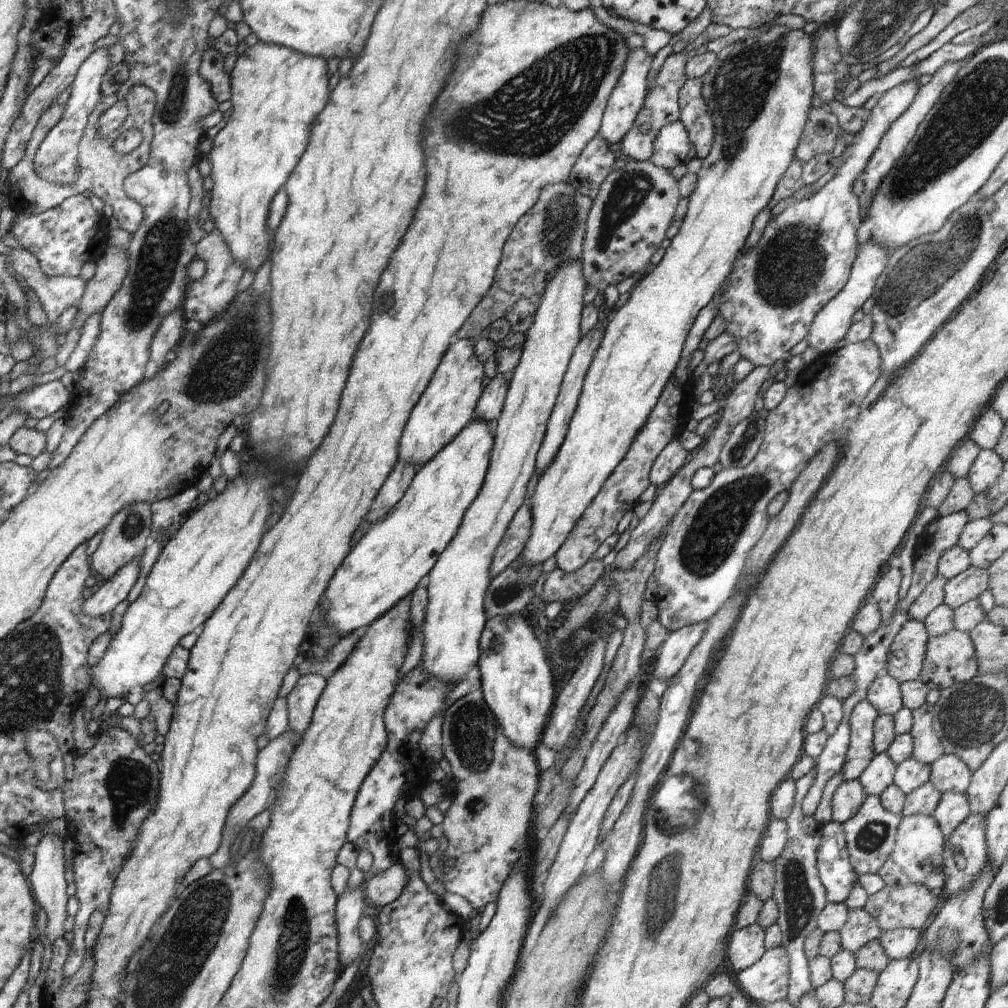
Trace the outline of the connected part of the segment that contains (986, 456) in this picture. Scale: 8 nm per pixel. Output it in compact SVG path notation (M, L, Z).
M981 450L967 475L968 483L976 494L986 493L1000 477L1004 464L994 450Z

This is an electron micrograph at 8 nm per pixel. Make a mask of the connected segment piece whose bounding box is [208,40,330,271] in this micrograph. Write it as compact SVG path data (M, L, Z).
M259 40L238 56L231 71L230 94L232 114L226 126L218 131L210 152L211 177L214 188L210 198L210 218L228 244L232 258L244 264L247 270L258 271L264 260L271 256L268 246L272 234L268 230L268 210L272 198L284 187L288 176L296 168L300 156L308 146L312 120L326 108L330 100L326 62L316 56L302 56L296 50L280 44L268 44Z

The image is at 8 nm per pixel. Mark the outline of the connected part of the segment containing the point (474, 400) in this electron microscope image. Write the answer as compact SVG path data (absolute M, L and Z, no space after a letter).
M466 338L454 339L454 342L444 354L440 365L436 368L428 387L410 413L397 446L397 461L414 468L420 468L432 460L441 449L448 446L467 424L474 420L474 412L483 392L482 380L484 376L484 362L481 362L475 354L475 341L472 339L466 340Z

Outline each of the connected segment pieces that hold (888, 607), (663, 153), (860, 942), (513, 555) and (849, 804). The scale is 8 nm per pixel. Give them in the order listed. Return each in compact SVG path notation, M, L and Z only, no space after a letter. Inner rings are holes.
M888 568L880 580L874 586L872 597L878 604L881 611L881 618L884 623L889 621L896 604L898 604L898 590L902 583L902 574L898 568Z
M679 121L668 123L654 140L650 161L661 168L677 168L680 164L688 162L690 144L688 132Z
M863 909L849 910L848 920L839 931L842 949L856 954L872 940L881 938L877 921Z
M526 502L512 518L503 540L500 540L496 548L489 571L492 579L497 578L504 570L508 569L508 566L512 565L514 560L521 557L521 553L528 543L531 527L532 516L529 504Z
M859 780L842 782L832 796L832 821L839 824L846 823L852 816L856 815L866 796Z

